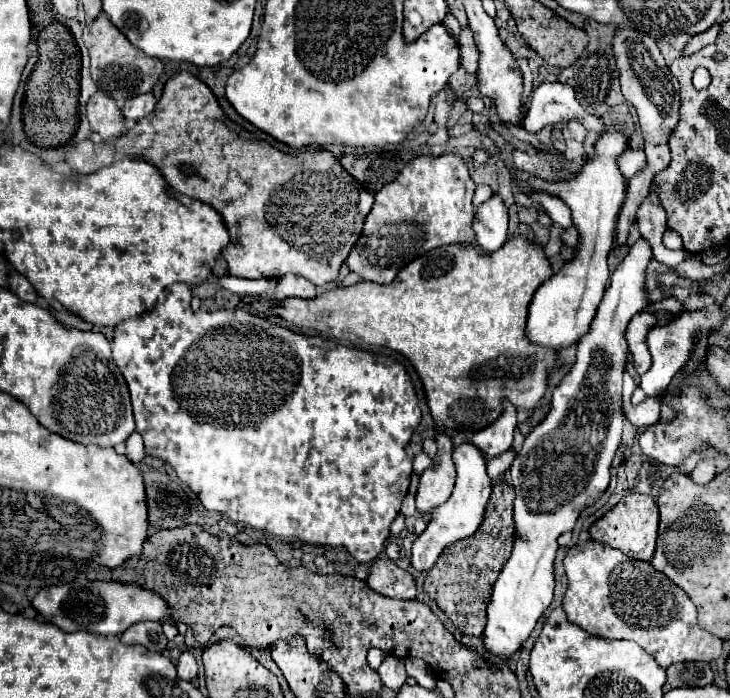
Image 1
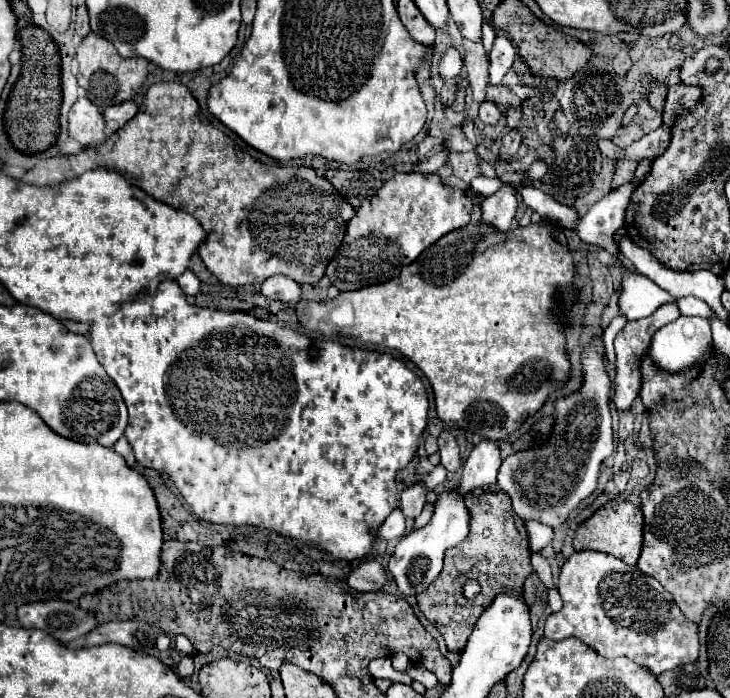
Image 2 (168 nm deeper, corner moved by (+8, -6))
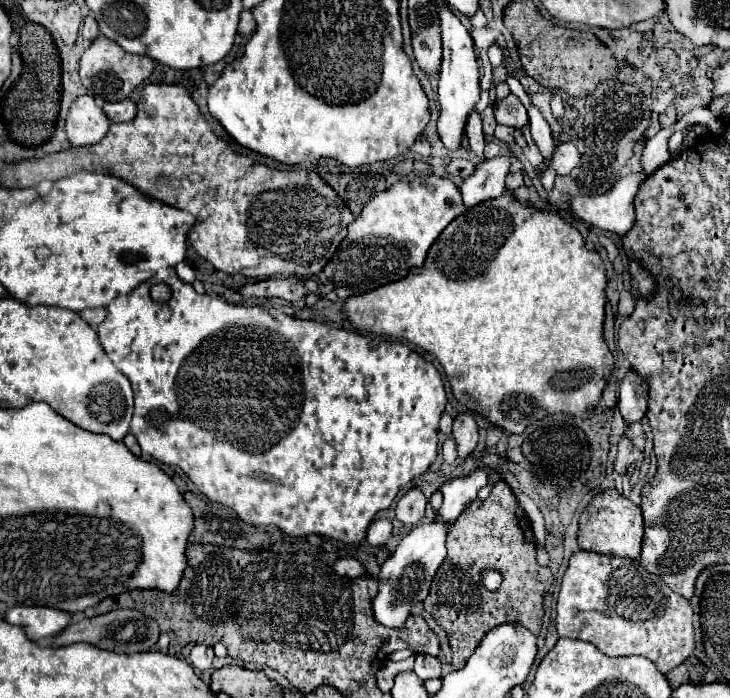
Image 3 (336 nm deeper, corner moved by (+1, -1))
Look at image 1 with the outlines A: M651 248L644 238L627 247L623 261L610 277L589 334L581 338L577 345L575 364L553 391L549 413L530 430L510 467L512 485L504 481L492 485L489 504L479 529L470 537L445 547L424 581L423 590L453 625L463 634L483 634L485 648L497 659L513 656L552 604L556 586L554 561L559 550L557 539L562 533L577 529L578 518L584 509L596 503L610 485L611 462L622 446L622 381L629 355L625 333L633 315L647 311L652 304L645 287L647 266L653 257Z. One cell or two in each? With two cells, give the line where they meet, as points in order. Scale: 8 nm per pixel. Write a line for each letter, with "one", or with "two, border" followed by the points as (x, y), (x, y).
A: two, border (512, 485), (515, 493), (512, 508), (513, 542), (509, 555), (492, 585), (482, 633)

